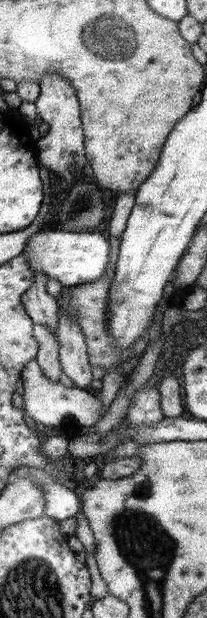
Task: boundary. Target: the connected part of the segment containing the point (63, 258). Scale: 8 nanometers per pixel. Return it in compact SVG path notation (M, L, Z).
M57 229L33 233L29 236L22 253L30 270L44 273L48 279L56 279L65 288L89 283L107 271L109 239L101 232L73 232Z

